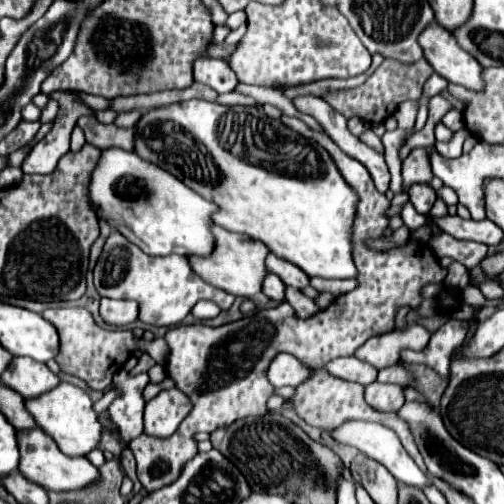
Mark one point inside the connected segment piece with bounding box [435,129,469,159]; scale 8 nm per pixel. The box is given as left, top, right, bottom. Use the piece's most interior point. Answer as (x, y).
(452, 149)

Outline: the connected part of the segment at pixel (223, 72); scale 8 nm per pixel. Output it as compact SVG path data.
M199 57L193 63L193 77L195 81L213 87L217 93L229 93L237 85L237 77L225 61Z

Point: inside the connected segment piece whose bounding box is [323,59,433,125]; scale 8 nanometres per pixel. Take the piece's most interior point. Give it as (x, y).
(378, 98)

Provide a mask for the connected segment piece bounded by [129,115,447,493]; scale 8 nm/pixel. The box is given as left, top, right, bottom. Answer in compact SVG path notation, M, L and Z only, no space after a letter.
M281 117L281 123L287 125L289 129L293 129L295 133L307 137L307 139L313 139L317 145L321 145L323 149L329 151L333 163L337 165L341 177L345 179L345 183L357 193L359 201L357 201L357 211L355 211L355 223L353 223L353 235L351 235L351 245L353 245L353 263L357 267L357 287L345 295L339 295L339 299L335 299L327 309L323 311L317 311L313 317L309 319L281 319L281 309L263 309L263 311L257 311L255 315L251 317L243 317L235 323L227 323L227 325L221 325L221 327L207 327L207 325L179 325L171 331L167 331L165 339L169 343L169 359L167 359L167 375L177 383L177 387L193 401L193 411L187 415L187 419L179 425L179 429L169 437L169 439L153 439L149 435L139 435L137 439L133 439L129 443L129 449L133 451L135 455L135 461L137 461L137 475L139 475L139 481L141 485L151 493L151 491L157 491L165 485L171 485L183 471L185 463L189 459L193 459L197 455L197 441L193 441L193 433L197 431L211 431L211 429L219 429L219 427L227 427L231 425L233 421L241 419L241 417L259 417L259 415L265 415L267 413L267 399L271 397L271 391L274 390L267 377L265 377L265 369L269 367L269 361L285 351L285 353L291 353L295 355L303 365L307 365L309 369L309 379L295 387L295 395L291 397L291 403L293 403L293 409L297 411L297 415L307 421L309 425L313 427L319 427L319 429L335 429L341 421L347 421L347 419L361 419L361 421L375 421L375 423L381 423L389 429L393 429L397 433L397 437L401 439L405 451L411 455L411 459L417 463L417 465L425 465L423 463L423 457L413 441L413 435L409 431L409 425L397 415L397 413L381 413L381 411L375 411L373 407L369 407L363 399L363 387L361 385L351 385L343 379L337 379L333 375L329 375L325 371L325 365L331 361L331 359L337 359L337 357L351 357L369 337L373 335L383 335L383 333L389 333L393 331L393 319L395 319L395 313L397 313L397 307L399 305L411 305L411 307L417 307L421 303L421 287L427 285L427 283L439 283L445 279L447 275L447 269L443 269L439 265L439 261L435 259L433 251L429 249L427 243L417 243L417 241L407 241L403 247L395 249L395 251L389 251L389 253L373 253L367 245L365 245L365 239L369 237L383 237L385 229L387 229L387 219L385 219L385 209L389 209L389 201L383 193L377 193L375 185L373 185L373 179L369 177L369 171L353 157L349 157L347 153L343 153L325 133L317 133L317 131L311 131L303 121L295 119L295 117Z

